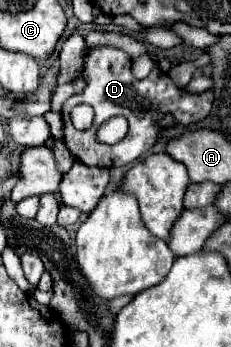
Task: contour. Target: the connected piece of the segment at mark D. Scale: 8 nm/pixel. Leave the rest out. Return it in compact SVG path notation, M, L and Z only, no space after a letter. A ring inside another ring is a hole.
M92 48L90 54L86 54L86 58L84 58L84 74L88 78L88 86L84 88L82 94L74 94L64 102L62 118L64 118L64 142L66 142L68 150L72 152L72 156L82 160L86 166L104 166L104 168L126 166L156 144L156 140L160 138L158 122L164 118L164 114L172 114L176 124L190 126L194 122L204 120L210 114L212 102L214 102L212 90L206 90L200 94L184 92L158 66L154 66L154 70L148 74L148 78L136 80L132 76L130 56L126 52L114 50L114 48ZM78 102L88 102L96 112L94 124L88 130L76 130L70 122L70 110ZM116 114L122 114L128 120L128 124L130 124L128 134L112 146L96 142L96 128L104 120L108 120L110 116L116 116Z

